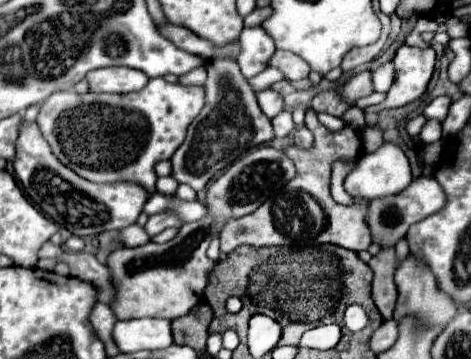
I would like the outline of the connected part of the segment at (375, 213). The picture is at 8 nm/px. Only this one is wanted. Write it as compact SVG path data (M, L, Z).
M420 176L420 178L414 178L412 184L400 194L380 198L380 200L372 200L368 206L366 224L370 228L372 240L378 246L394 246L408 232L408 226L412 226L414 222L424 220L426 216L442 210L444 204L446 204L446 194L444 194L442 186L436 182L436 178Z

